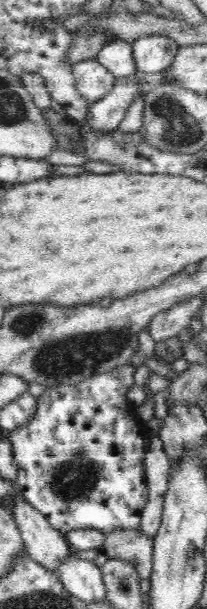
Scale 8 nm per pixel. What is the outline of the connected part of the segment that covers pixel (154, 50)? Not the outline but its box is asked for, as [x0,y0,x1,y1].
[133,35,179,72]

